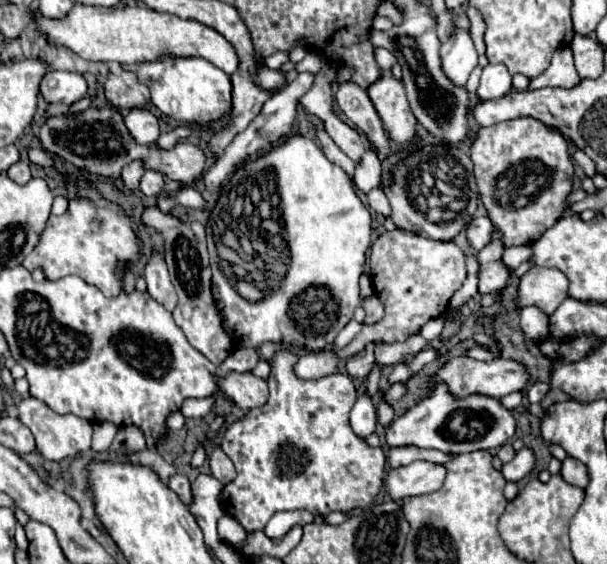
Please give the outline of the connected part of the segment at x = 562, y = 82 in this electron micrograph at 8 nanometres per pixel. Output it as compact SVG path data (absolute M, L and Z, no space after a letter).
M555 53L549 67L529 81L529 91L541 89L541 87L571 87L577 85L581 79L573 65L573 53Z

